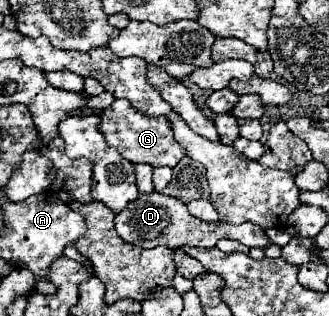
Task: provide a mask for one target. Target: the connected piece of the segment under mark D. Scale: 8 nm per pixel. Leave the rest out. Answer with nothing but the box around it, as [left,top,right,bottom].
[115,192,271,248]

